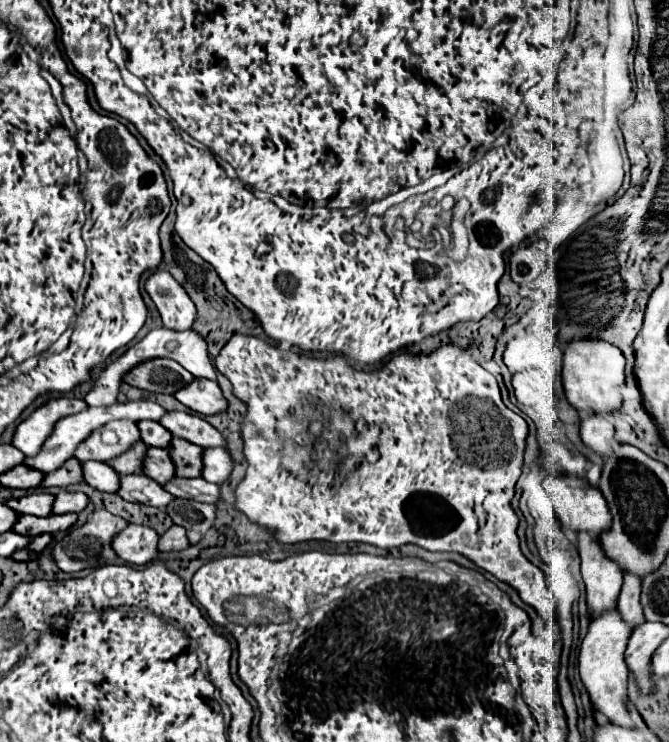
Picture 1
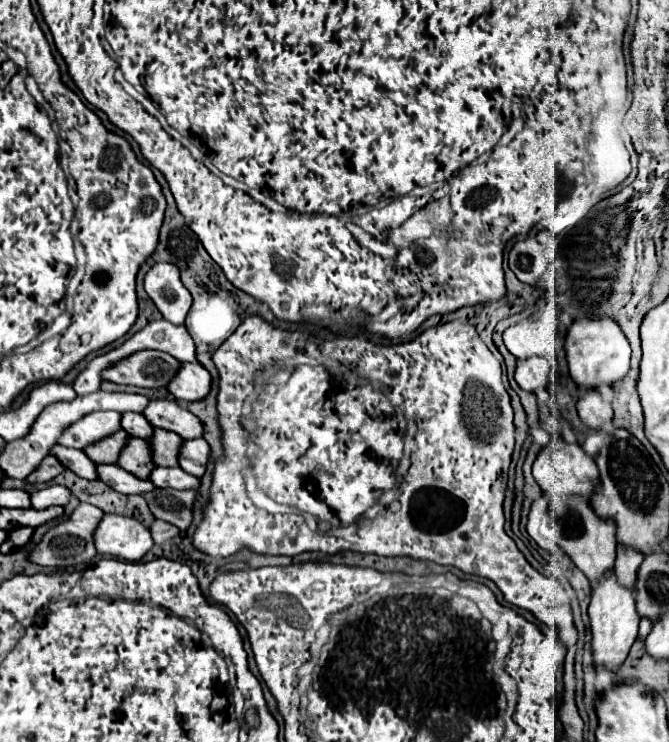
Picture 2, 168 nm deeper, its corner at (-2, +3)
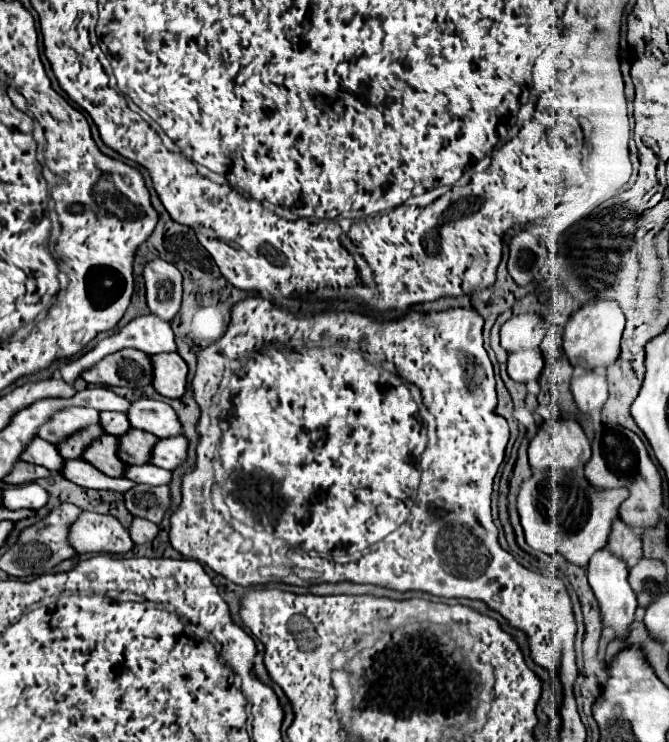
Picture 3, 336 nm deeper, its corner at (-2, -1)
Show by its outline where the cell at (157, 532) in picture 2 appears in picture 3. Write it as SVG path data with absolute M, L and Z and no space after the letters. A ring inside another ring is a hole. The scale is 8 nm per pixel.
M134 518L132 526L128 528L128 532L130 532L130 538L132 538L134 544L146 544L146 542L150 542L150 540L156 538L158 526L152 524L152 522L148 522L148 520Z

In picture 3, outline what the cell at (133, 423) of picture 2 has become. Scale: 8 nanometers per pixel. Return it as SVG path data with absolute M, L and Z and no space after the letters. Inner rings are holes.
M100 412L100 426L104 426L106 434L122 436L128 432L130 424L122 412Z

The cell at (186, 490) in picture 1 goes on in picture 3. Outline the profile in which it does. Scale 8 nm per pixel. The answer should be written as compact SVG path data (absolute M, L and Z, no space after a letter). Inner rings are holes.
M146 464L146 466L128 466L128 470L124 470L124 478L132 480L136 484L162 486L162 484L170 482L172 474L170 474L170 470L162 470L152 464Z

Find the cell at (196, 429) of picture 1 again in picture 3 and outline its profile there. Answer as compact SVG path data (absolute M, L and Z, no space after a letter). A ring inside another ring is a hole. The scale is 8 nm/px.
M142 398L134 400L132 406L126 412L128 422L132 428L146 430L154 434L156 438L168 438L168 436L178 436L182 432L180 420L172 406L160 400L152 398Z

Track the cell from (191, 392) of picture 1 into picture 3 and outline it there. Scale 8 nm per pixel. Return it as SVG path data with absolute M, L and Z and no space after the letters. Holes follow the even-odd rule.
M154 354L152 356L152 386L166 398L182 398L186 392L188 366L176 354Z

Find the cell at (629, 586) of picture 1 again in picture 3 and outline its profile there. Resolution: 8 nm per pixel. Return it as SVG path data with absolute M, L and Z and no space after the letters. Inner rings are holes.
M620 518L612 524L612 534L608 538L608 548L620 556L626 564L636 564L642 558L642 542L640 536L624 524Z

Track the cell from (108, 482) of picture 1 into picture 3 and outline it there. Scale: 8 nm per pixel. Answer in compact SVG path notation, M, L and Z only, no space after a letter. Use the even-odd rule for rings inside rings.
M32 438L32 442L28 442L24 454L20 454L20 460L30 462L30 464L40 464L44 468L48 468L50 472L56 472L62 468L62 456L56 452L56 446L50 442L44 442L42 438Z

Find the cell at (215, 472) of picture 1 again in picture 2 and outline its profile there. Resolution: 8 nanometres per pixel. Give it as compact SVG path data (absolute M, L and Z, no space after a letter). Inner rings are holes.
M204 438L186 440L180 450L180 468L184 468L188 474L202 478L206 472L206 464L210 458L210 446L204 442Z

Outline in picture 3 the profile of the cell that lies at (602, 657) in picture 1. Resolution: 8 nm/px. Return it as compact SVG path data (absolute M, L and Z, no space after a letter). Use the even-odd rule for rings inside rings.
M608 548L606 550L598 550L596 554L592 554L588 566L586 566L586 574L588 574L588 582L600 602L600 612L602 612L602 622L612 628L618 636L626 636L628 634L628 626L634 620L634 610L636 610L636 594L628 584L628 564L622 562L620 558L616 558L616 554L612 554Z

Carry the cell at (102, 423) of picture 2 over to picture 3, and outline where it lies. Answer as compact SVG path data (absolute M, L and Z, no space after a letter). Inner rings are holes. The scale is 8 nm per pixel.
M64 408L56 412L44 426L40 426L38 436L44 438L46 442L58 444L60 440L68 438L76 430L88 426L88 424L98 424L98 410L92 408Z

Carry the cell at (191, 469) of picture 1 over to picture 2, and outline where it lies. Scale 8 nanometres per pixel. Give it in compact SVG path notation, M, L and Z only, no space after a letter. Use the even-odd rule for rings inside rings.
M156 430L150 440L152 444L152 454L156 466L178 466L178 456L180 456L180 446L184 440L178 434L172 434L170 430Z

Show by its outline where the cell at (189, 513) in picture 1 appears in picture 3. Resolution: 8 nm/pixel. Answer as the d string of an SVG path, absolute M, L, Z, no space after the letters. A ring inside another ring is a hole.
M136 484L132 490L124 492L124 502L134 516L160 524L164 510L170 504L170 492L168 486Z

